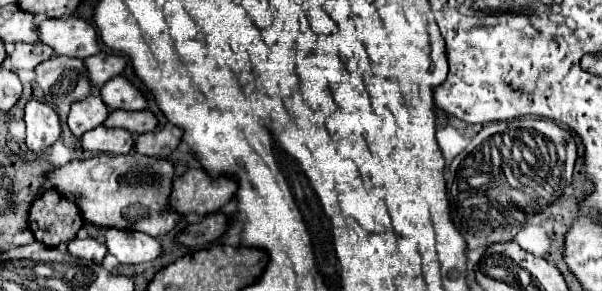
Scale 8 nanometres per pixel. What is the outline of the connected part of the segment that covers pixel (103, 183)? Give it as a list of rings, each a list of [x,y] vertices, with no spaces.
[[[133,152],[125,156],[99,154],[89,160],[71,160],[45,174],[53,190],[79,206],[85,222],[107,228],[103,232],[103,244],[121,264],[141,264],[157,258],[161,254],[161,244],[153,236],[167,234],[181,220],[181,216],[169,212],[167,206],[171,176],[173,164],[169,160],[137,156]]]

